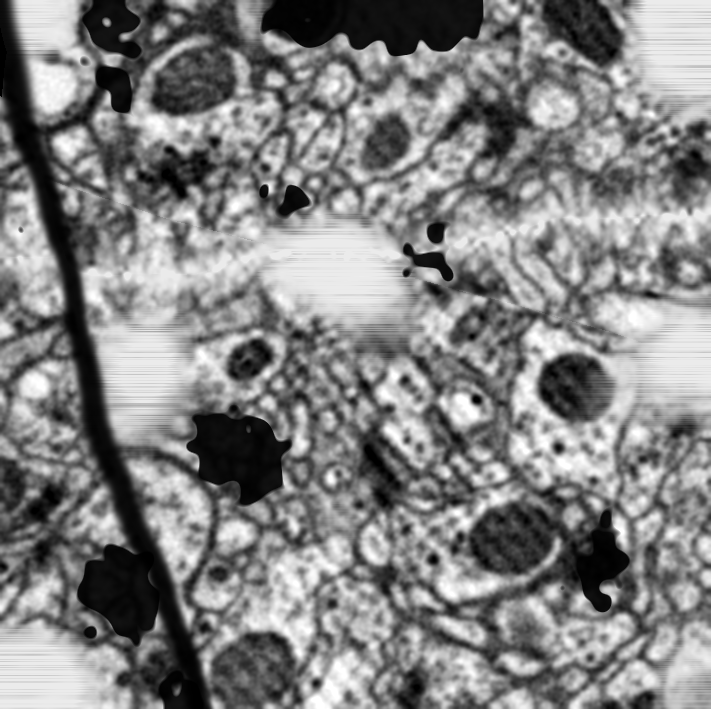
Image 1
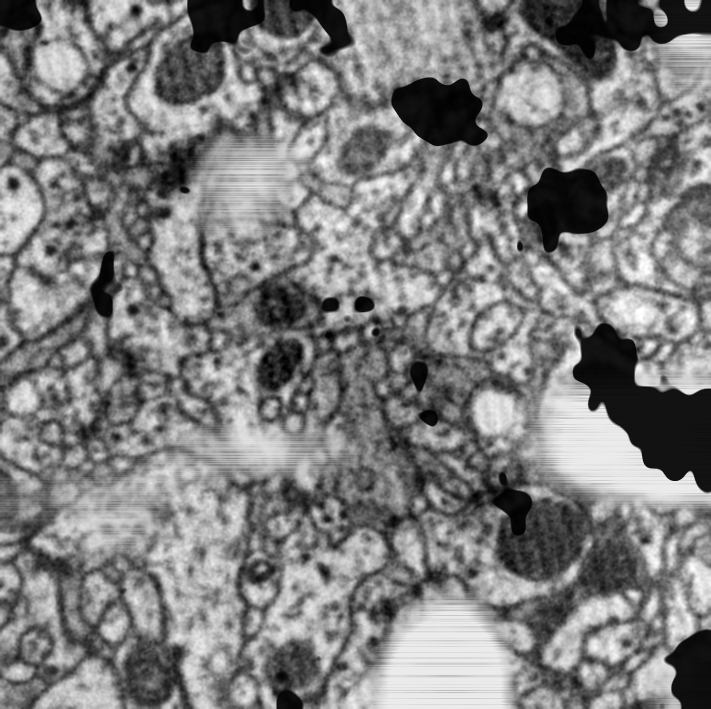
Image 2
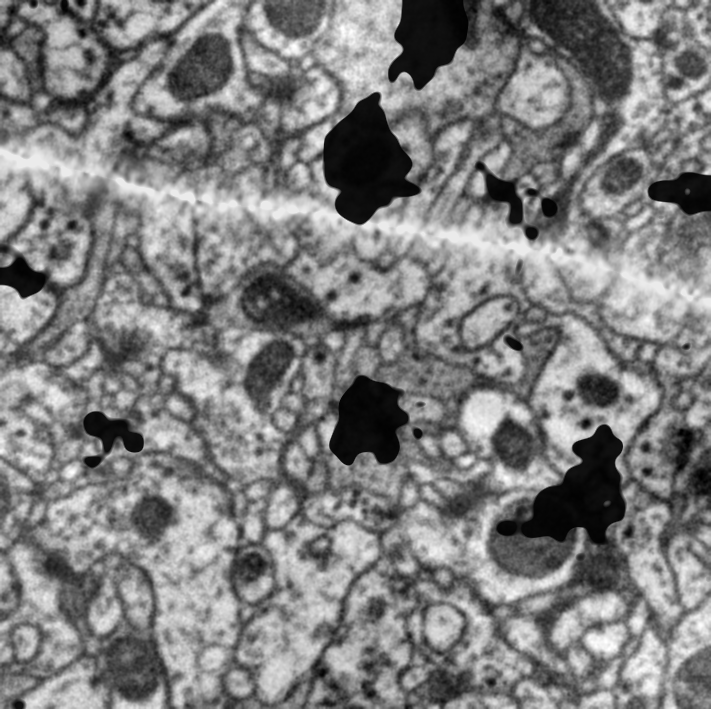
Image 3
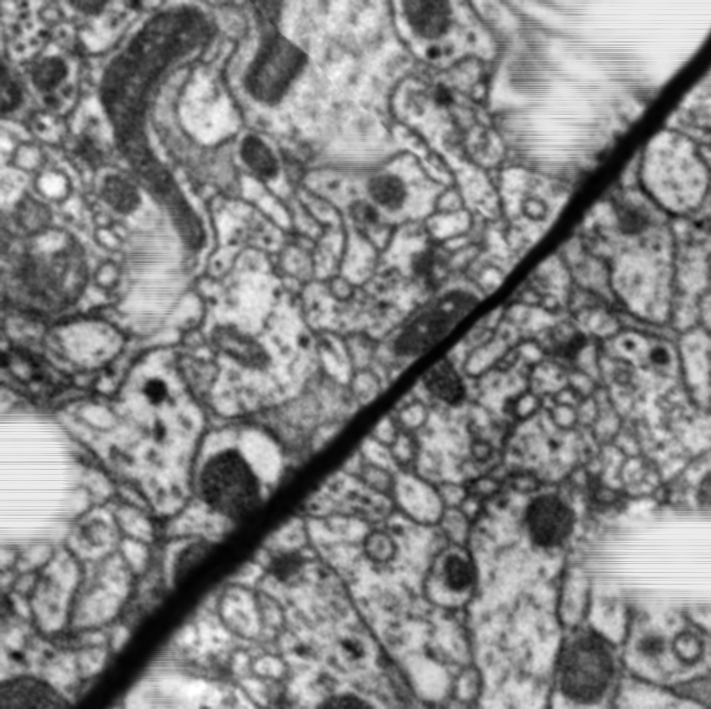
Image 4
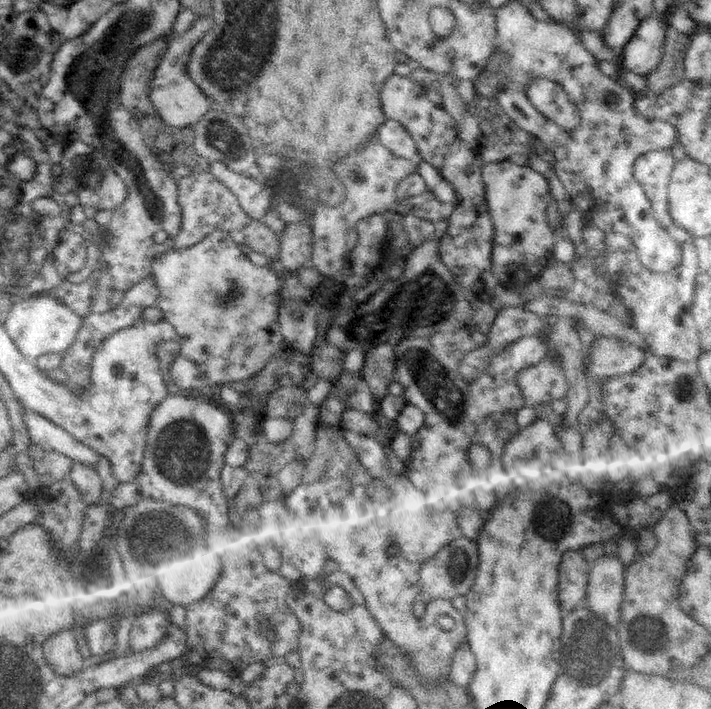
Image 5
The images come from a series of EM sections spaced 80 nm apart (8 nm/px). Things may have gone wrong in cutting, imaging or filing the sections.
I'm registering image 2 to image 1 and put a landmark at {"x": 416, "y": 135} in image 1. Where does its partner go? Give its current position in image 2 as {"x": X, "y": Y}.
{"x": 402, "y": 129}

